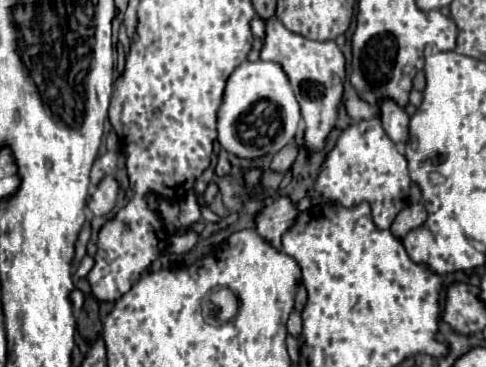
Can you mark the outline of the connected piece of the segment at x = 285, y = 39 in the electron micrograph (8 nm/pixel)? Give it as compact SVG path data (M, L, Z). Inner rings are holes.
M277 16L267 20L267 36L261 48L261 60L271 60L283 68L287 74L291 88L299 100L301 116L305 120L305 150L319 152L325 146L327 136L335 128L339 116L339 104L343 98L343 82L345 82L345 56L339 46L329 42L317 42L303 38L299 34L289 32Z

